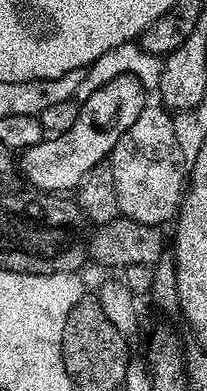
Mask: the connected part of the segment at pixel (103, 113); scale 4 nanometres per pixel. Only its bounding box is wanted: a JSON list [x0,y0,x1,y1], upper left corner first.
[19,75,147,193]

